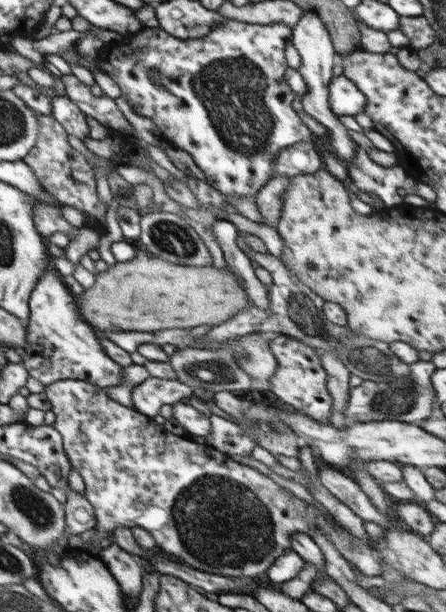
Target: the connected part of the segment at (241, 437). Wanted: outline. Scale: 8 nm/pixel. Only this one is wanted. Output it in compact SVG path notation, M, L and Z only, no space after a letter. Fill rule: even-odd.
M212 415L211 433L206 436L206 444L228 455L251 456L256 447L247 434L234 422Z

